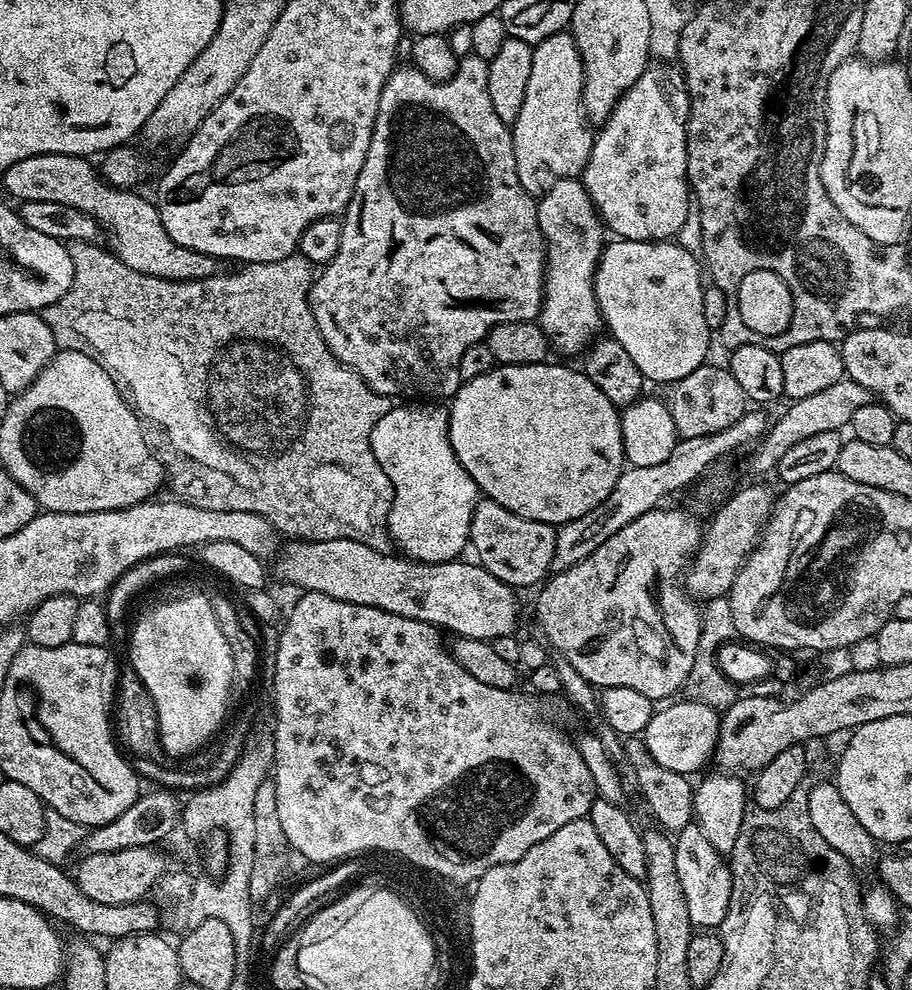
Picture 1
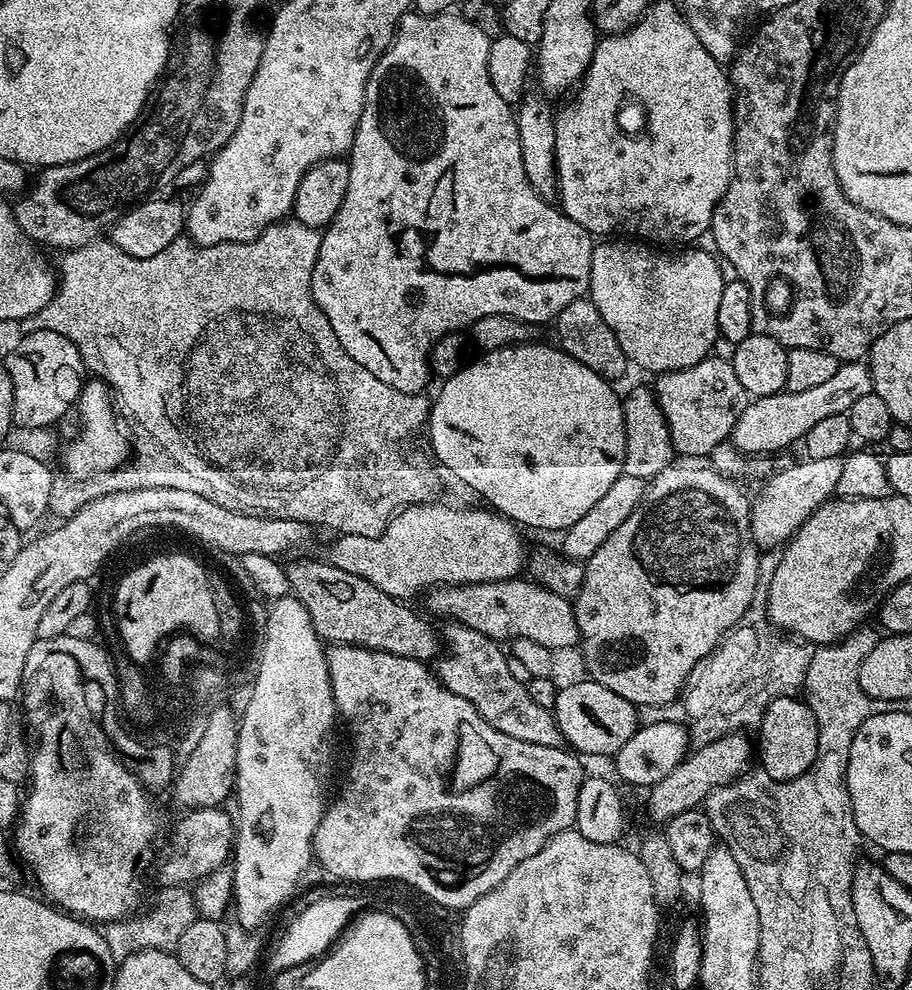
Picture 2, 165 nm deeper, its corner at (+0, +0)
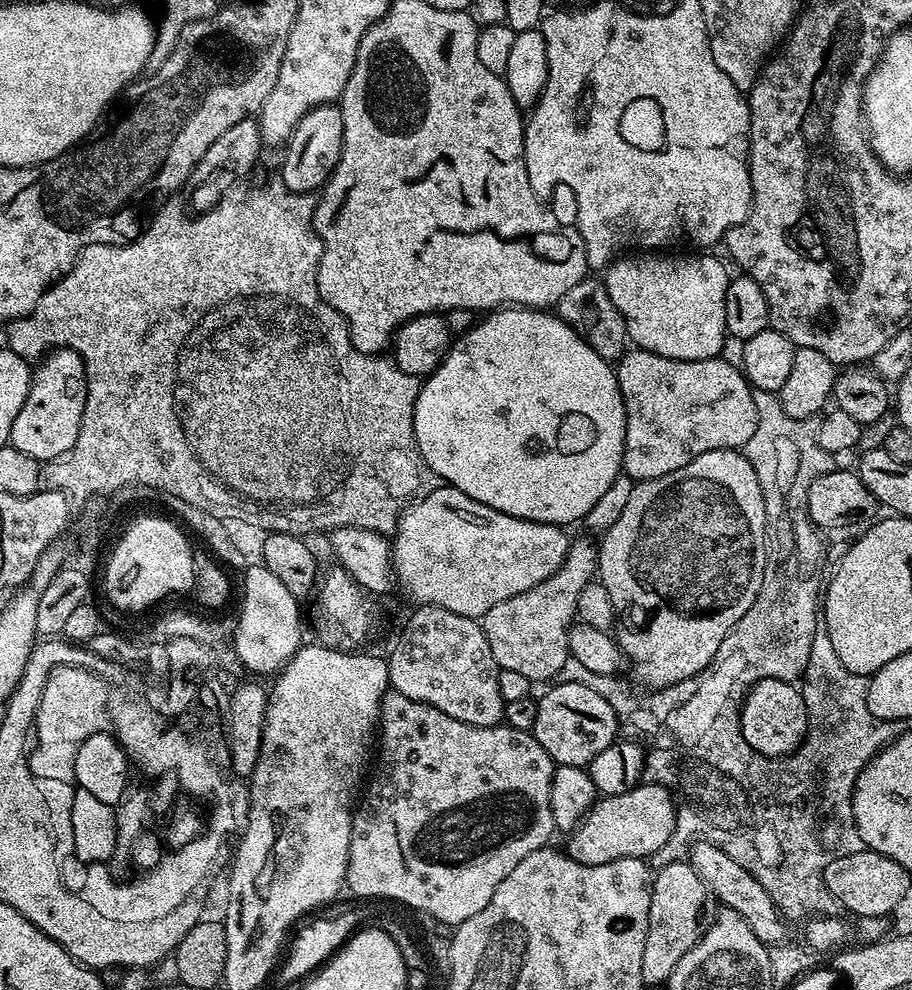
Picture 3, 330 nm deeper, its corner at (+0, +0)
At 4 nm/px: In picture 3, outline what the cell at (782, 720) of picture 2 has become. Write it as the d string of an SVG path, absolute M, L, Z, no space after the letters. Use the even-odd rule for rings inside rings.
M766 678L748 689L740 705L740 733L758 754L773 758L789 757L800 747L808 729L804 693L795 683Z

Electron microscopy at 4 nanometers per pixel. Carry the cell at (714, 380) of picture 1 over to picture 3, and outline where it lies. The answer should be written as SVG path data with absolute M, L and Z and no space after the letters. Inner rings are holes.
M633 347L615 361L614 367L626 414L622 472L625 477L629 476L629 481L662 478L662 474L682 470L682 466L694 462L694 458L710 450L743 449L744 444L750 442L754 435L758 426L758 410L752 397L754 389L744 377L743 371L737 365L728 364L723 358L676 361Z

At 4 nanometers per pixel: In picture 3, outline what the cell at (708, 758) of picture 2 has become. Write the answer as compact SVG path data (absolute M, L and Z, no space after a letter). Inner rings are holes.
M641 782L636 787L626 790L617 796L605 796L597 799L588 815L576 825L571 833L572 841L566 845L568 855L573 856L583 864L609 864L618 858L652 858L655 852L660 852L672 840L672 835L677 835L676 802L673 793L663 784Z

